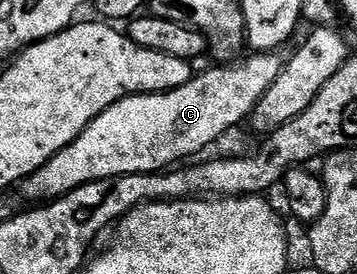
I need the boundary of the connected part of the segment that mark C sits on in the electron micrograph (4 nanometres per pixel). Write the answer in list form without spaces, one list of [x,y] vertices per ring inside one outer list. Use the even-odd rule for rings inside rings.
[[[253,54],[253,55],[250,55],[250,57],[251,57],[250,60],[245,61],[243,64],[239,65],[238,68],[229,68],[229,67],[233,67],[233,66],[221,66],[221,67],[225,67],[225,68],[209,68],[206,70],[205,73],[202,74],[202,76],[201,76],[201,73],[194,75],[193,79],[187,81],[187,83],[185,83],[185,85],[183,85],[182,88],[172,88],[171,91],[169,91],[169,92],[143,92],[143,93],[140,93],[135,96],[123,97],[123,99],[121,99],[119,102],[115,102],[107,110],[103,110],[101,113],[99,113],[97,115],[97,117],[95,117],[95,119],[93,121],[91,121],[91,123],[89,123],[89,125],[87,125],[85,127],[85,129],[82,130],[82,132],[80,132],[79,135],[76,136],[72,142],[69,143],[68,146],[66,146],[66,148],[64,148],[63,150],[59,150],[59,154],[55,154],[53,157],[51,157],[51,159],[49,159],[49,161],[47,161],[45,163],[45,165],[43,165],[43,167],[41,167],[39,170],[35,170],[32,174],[30,174],[29,177],[27,177],[27,179],[21,181],[21,183],[19,185],[19,191],[21,191],[22,194],[26,196],[27,199],[33,200],[33,201],[29,201],[29,202],[52,202],[62,196],[66,196],[66,194],[68,194],[69,192],[73,192],[79,186],[87,186],[91,182],[99,182],[103,178],[115,178],[116,176],[122,176],[123,174],[143,174],[144,172],[163,172],[163,171],[166,171],[166,169],[168,169],[170,166],[176,165],[178,162],[188,161],[190,158],[193,158],[193,157],[188,158],[188,156],[193,156],[196,154],[196,152],[201,152],[204,150],[204,148],[211,147],[212,144],[215,143],[216,140],[219,139],[220,136],[224,134],[224,132],[231,131],[232,128],[236,126],[236,124],[243,123],[243,125],[244,125],[246,123],[246,121],[248,121],[250,119],[250,116],[252,115],[253,111],[256,109],[257,104],[260,102],[260,100],[263,98],[263,96],[265,94],[267,94],[267,92],[271,88],[272,84],[276,82],[276,79],[279,78],[281,71],[282,71],[282,67],[283,67],[283,60],[280,60],[280,58],[279,58],[280,55],[277,55],[277,54]]]

